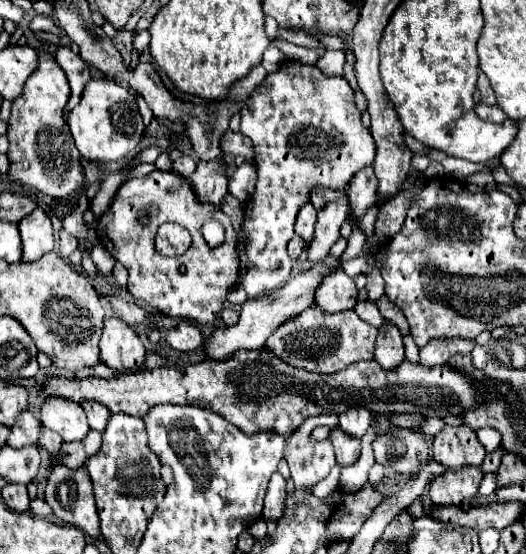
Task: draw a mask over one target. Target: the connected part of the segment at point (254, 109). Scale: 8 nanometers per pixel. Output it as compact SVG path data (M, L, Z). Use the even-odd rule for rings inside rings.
M286 60L280 70L268 74L264 82L248 96L244 108L240 110L242 124L240 132L254 142L254 162L258 170L258 182L252 200L244 206L244 224L246 234L246 258L252 264L242 282L246 294L256 298L278 286L286 284L292 272L292 258L286 250L288 240L294 236L294 220L298 208L310 202L310 192L316 186L342 190L350 184L354 172L372 166L376 156L376 144L370 130L360 120L360 110L354 102L354 90L340 76L324 76L316 66L304 66L296 60Z

